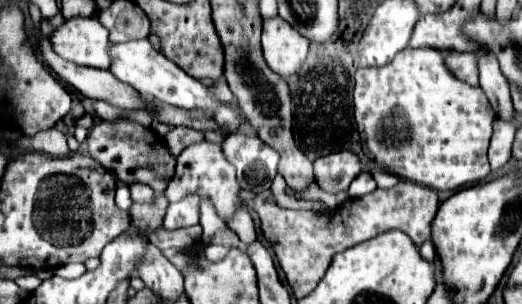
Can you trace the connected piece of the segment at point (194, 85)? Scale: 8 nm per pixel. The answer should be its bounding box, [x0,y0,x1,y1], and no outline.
[109,39,247,133]

